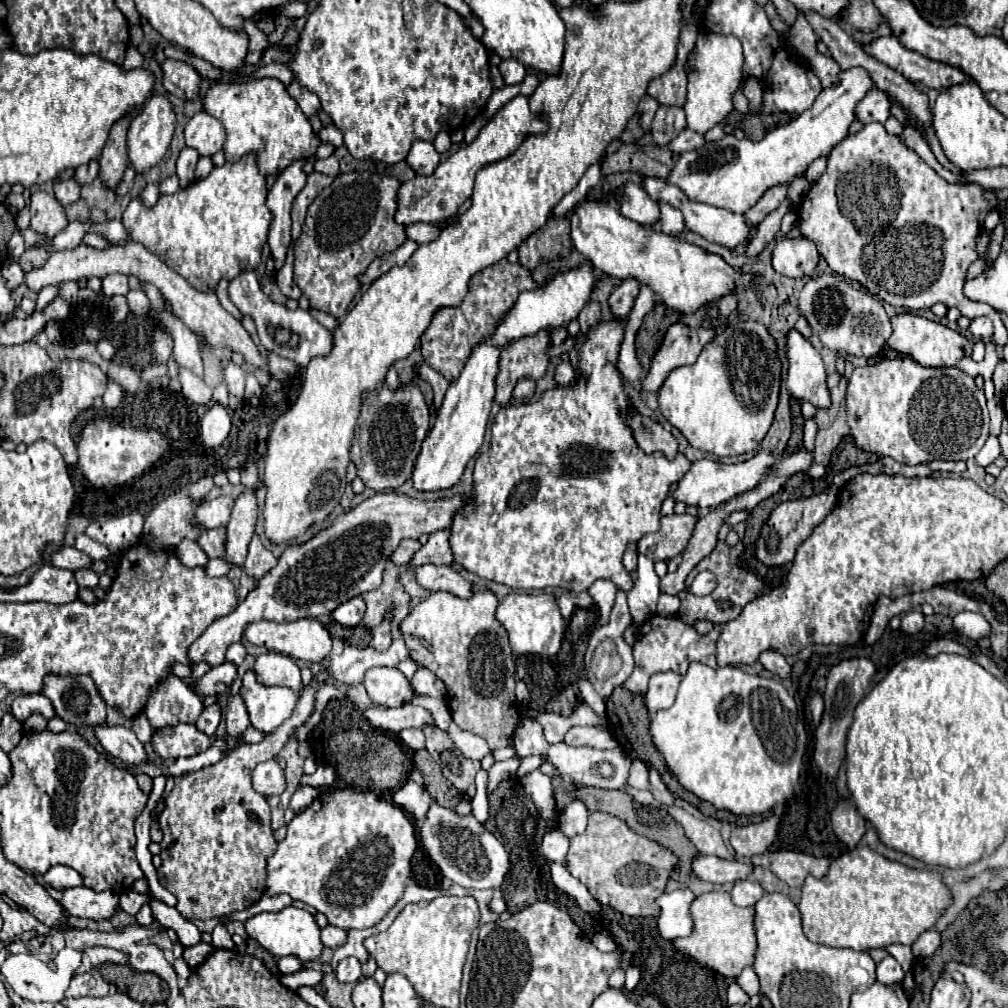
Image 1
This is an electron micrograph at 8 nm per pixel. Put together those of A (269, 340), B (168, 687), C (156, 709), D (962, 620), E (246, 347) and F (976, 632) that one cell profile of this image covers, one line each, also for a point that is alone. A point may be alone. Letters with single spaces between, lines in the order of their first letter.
A
B C
D F
E

